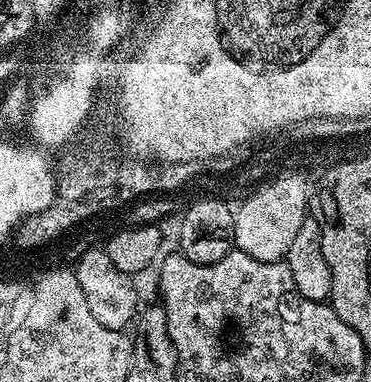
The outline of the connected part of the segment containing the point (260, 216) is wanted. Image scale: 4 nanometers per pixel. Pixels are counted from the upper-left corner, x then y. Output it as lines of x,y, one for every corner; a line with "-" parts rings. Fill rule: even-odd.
274,175
266,179
262,188
257,188
236,209
235,238
236,247
245,252
251,250
251,258
259,258
263,262
284,260
287,250
291,250
291,242
295,234
299,234
299,226
307,218
305,212
309,208
309,192
305,189
305,180
301,176

